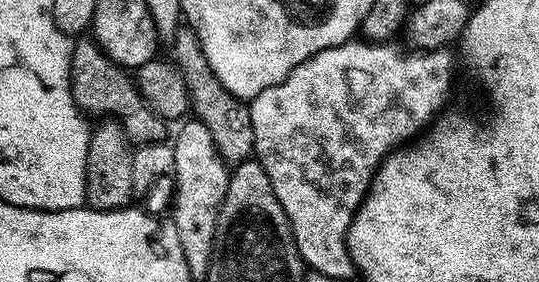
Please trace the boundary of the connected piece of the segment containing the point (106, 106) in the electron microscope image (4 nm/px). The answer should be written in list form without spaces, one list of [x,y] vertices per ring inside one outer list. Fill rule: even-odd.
[[[88,35],[81,36],[72,47],[72,94],[77,106],[85,114],[104,113],[100,115],[111,115],[119,121],[129,142],[137,146],[148,142],[163,142],[168,137],[169,122],[140,94],[140,87],[133,74],[106,56],[104,50]]]

